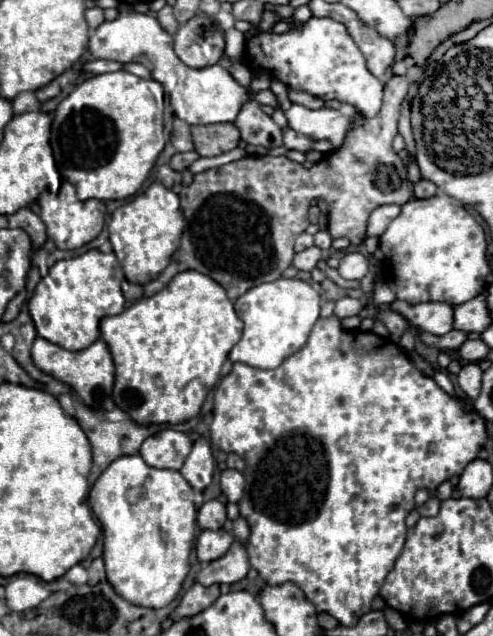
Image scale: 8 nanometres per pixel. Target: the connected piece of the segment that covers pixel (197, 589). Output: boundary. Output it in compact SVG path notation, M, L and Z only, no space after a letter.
M195 583L181 599L179 607L175 609L173 613L173 619L183 619L183 617L193 617L197 615L199 611L207 609L215 599L219 597L219 585L211 585L211 587L205 587L201 583Z

